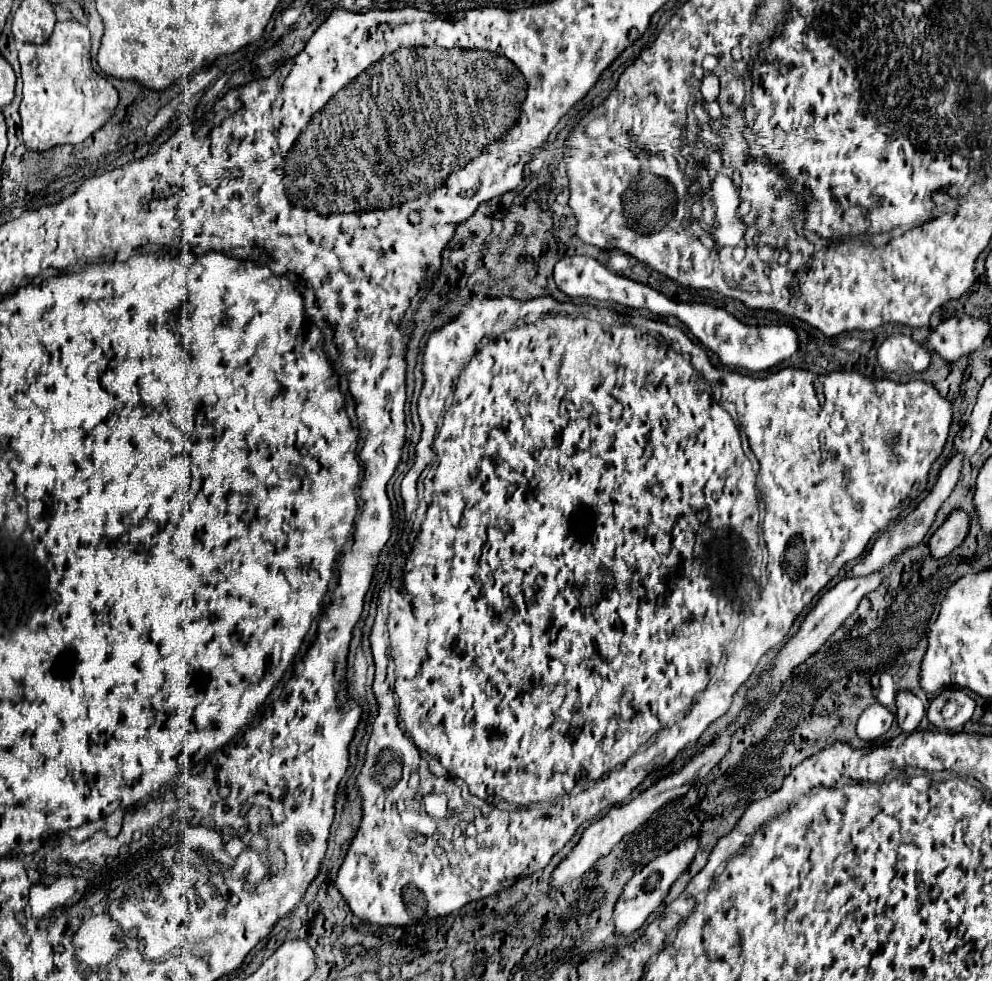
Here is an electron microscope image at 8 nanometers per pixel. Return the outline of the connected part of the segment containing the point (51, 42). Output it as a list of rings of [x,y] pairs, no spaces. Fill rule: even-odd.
[[[78,21],[56,23],[54,33],[44,45],[22,45],[18,59],[24,81],[20,117],[28,149],[46,151],[56,145],[82,143],[114,113],[118,93],[106,77],[92,69],[90,33]]]

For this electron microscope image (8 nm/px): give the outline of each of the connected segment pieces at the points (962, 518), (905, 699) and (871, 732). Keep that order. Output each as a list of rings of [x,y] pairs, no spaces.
[[[954,509],[928,543],[932,555],[936,559],[950,555],[964,541],[968,531],[970,531],[970,515],[962,509]]]
[[[900,691],[896,695],[896,721],[900,725],[902,731],[906,733],[912,733],[916,731],[916,727],[920,725],[924,713],[926,713],[926,707],[924,703],[912,693],[912,691]]]
[[[874,703],[860,715],[856,733],[865,741],[875,741],[890,729],[890,725],[892,725],[892,713],[880,703]]]

